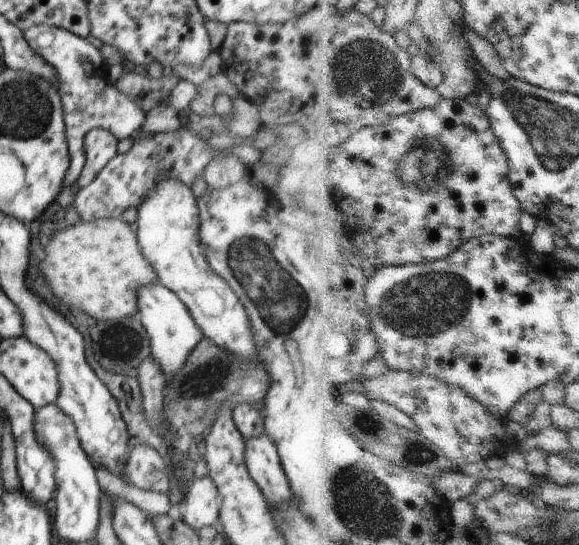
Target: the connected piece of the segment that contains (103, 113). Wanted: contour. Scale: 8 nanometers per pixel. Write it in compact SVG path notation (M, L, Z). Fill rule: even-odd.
M44 23L32 26L23 34L30 49L36 52L48 66L54 68L60 80L60 94L62 94L60 99L62 100L63 122L66 128L70 160L69 170L64 176L64 187L71 186L78 180L84 168L86 158L83 141L90 130L102 128L112 132L116 139L128 138L142 127L145 122L145 113L116 86L107 83L108 69L98 50L90 46L86 39L75 36L68 30Z

